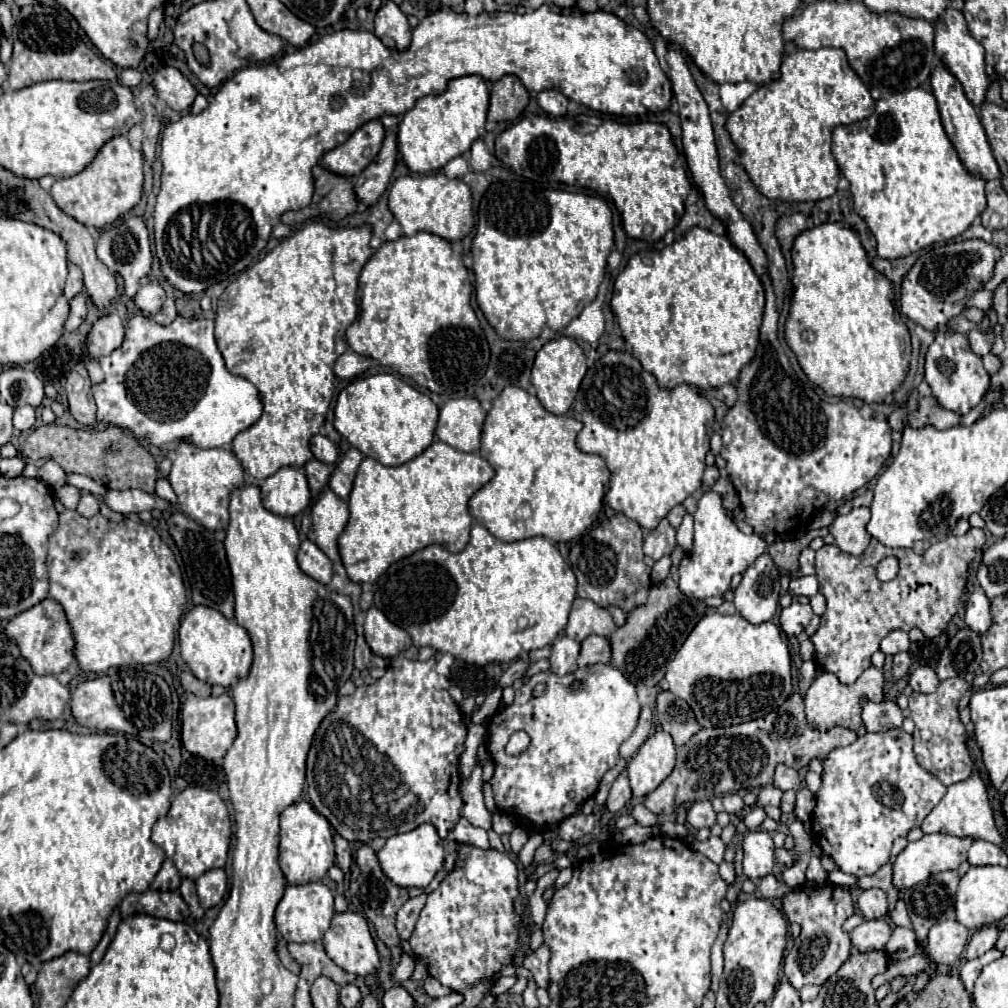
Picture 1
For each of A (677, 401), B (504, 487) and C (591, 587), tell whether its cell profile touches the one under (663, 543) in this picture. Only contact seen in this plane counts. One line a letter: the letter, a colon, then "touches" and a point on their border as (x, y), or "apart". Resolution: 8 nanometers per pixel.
A: touches (656, 525)
B: apart
C: touches (642, 544)

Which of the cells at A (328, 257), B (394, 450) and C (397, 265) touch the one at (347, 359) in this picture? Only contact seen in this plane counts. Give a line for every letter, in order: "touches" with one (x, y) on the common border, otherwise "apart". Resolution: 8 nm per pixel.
A: touches (336, 361)
B: touches (358, 377)
C: touches (362, 354)

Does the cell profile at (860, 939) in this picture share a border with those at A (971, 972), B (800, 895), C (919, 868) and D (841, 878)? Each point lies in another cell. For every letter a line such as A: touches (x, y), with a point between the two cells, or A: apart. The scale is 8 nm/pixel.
A: apart
B: touches (850, 941)
C: apart
D: apart

